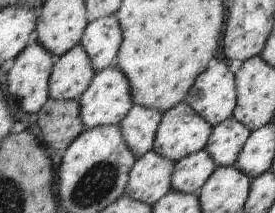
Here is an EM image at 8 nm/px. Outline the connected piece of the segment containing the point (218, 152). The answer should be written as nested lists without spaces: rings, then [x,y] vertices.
[[[232,116],[213,127],[204,150],[217,167],[232,167],[250,133],[246,125]]]

